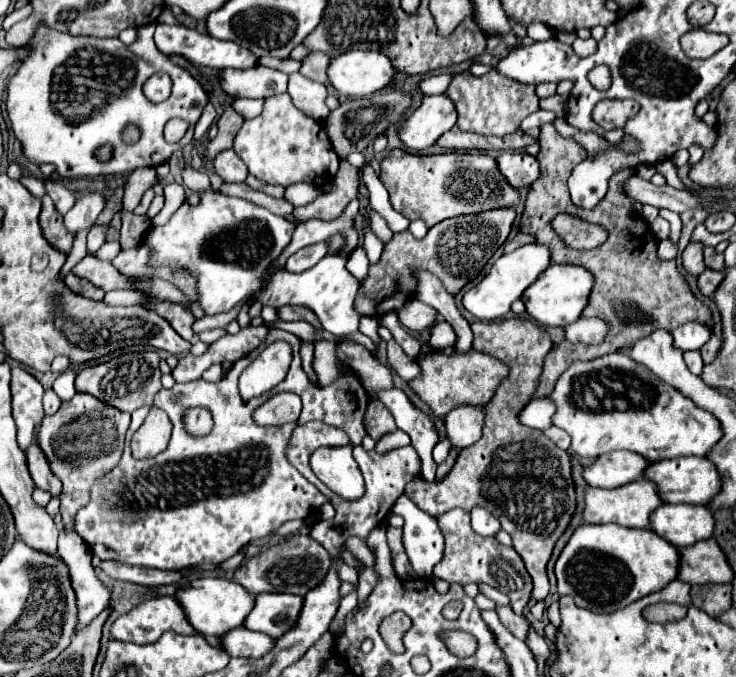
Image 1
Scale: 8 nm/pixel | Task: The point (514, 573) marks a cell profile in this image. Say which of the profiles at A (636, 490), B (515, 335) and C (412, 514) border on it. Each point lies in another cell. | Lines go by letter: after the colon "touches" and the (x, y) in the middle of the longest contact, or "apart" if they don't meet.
A: apart
B: touches (525, 567)
C: touches (443, 549)

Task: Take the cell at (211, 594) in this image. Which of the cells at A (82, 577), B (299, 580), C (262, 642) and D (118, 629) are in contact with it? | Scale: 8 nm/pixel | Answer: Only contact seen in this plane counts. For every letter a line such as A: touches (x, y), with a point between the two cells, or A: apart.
A: apart
B: touches (244, 587)
C: touches (230, 630)
D: touches (184, 614)

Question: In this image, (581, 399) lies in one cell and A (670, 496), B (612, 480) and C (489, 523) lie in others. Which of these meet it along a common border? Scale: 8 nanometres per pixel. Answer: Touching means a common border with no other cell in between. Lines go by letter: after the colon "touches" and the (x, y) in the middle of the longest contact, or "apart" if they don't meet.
A: touches (677, 457)
B: touches (622, 449)
C: apart

